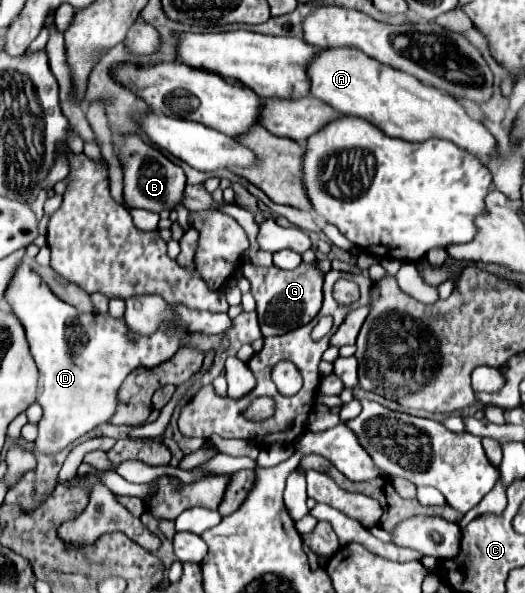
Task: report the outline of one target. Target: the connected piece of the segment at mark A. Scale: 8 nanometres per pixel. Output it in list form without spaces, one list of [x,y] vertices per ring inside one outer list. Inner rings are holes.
[[[332,48],[332,50],[316,52],[316,60],[312,60],[312,66],[308,66],[308,80],[312,84],[314,98],[324,100],[326,104],[332,104],[332,108],[336,108],[338,112],[366,118],[388,136],[410,140],[410,142],[424,142],[428,138],[452,140],[456,146],[470,150],[474,156],[478,156],[484,162],[488,160],[488,154],[494,152],[496,142],[490,136],[490,132],[478,120],[472,120],[452,96],[442,94],[438,88],[424,86],[414,76],[396,72],[396,68],[376,64],[376,60],[372,60],[370,56],[364,56],[364,52],[360,52],[358,48]]]

